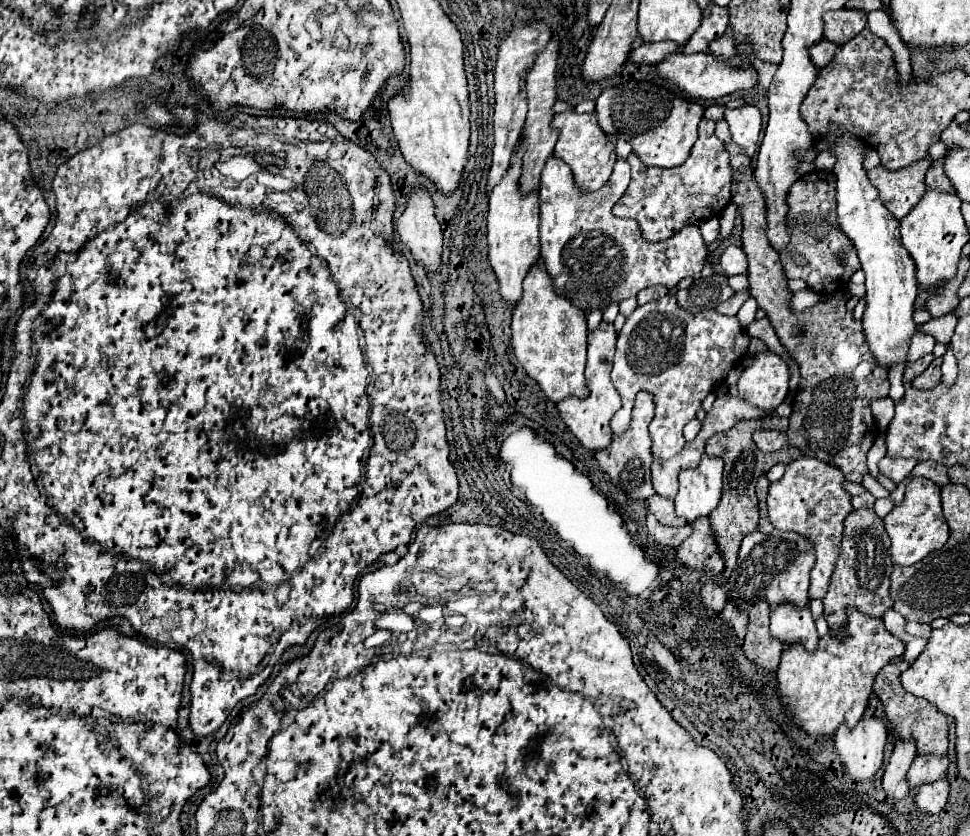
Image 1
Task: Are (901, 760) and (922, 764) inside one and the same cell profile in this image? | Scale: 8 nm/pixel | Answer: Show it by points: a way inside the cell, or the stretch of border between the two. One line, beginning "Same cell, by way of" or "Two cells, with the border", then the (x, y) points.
Two cells, with the border (908, 798), (910, 784), (908, 784), (907, 775), (909, 769), (911, 768), (911, 765), (913, 764), (913, 759), (915, 759), (915, 757), (918, 754)

